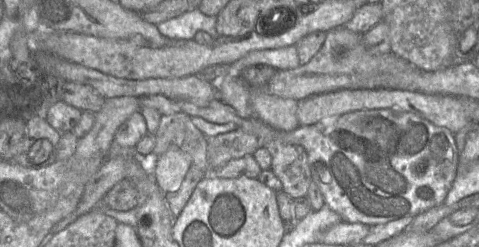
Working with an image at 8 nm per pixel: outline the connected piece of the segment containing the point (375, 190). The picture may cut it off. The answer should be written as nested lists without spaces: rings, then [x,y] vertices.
[[[219,98],[213,99],[212,101],[210,101],[206,106],[200,106],[197,105],[189,100],[184,100],[184,99],[173,99],[177,102],[177,105],[179,106],[180,110],[186,114],[188,114],[189,116],[193,117],[193,116],[199,116],[207,121],[213,122],[213,123],[217,123],[217,124],[226,124],[226,123],[230,123],[230,122],[234,122],[238,125],[239,128],[241,128],[242,130],[255,135],[259,140],[260,140],[260,146],[261,146],[261,141],[269,141],[269,140],[282,140],[288,144],[294,144],[294,145],[300,145],[302,146],[305,151],[307,152],[308,155],[308,162],[309,162],[309,166],[310,166],[310,170],[311,170],[311,177],[312,177],[312,181],[314,183],[316,183],[316,185],[319,187],[321,193],[323,194],[324,197],[324,203],[326,205],[328,205],[333,211],[335,211],[336,213],[338,213],[341,218],[343,219],[343,221],[345,222],[349,222],[349,223],[362,223],[368,226],[375,226],[378,224],[386,224],[387,222],[405,217],[405,216],[411,216],[411,217],[416,217],[417,215],[427,211],[428,209],[435,207],[435,206],[439,206],[441,204],[444,203],[446,196],[450,190],[450,188],[452,187],[452,184],[454,182],[454,179],[457,175],[457,171],[458,171],[458,150],[456,147],[456,140],[455,140],[455,135],[448,130],[447,128],[444,127],[439,127],[435,124],[433,124],[432,122],[422,118],[421,116],[411,113],[411,112],[399,112],[399,111],[394,111],[394,110],[390,110],[390,109],[371,109],[371,110],[361,110],[361,111],[355,111],[355,112],[351,112],[351,113],[346,113],[343,114],[341,116],[335,116],[335,117],[331,117],[331,118],[327,118],[324,120],[321,120],[320,122],[317,122],[316,124],[313,125],[309,125],[309,126],[299,126],[298,128],[296,128],[293,131],[279,131],[271,126],[269,126],[268,124],[266,124],[265,122],[263,122],[262,120],[260,120],[257,116],[255,117],[247,117],[247,118],[241,118],[237,115],[237,112],[229,105],[223,103]]]

